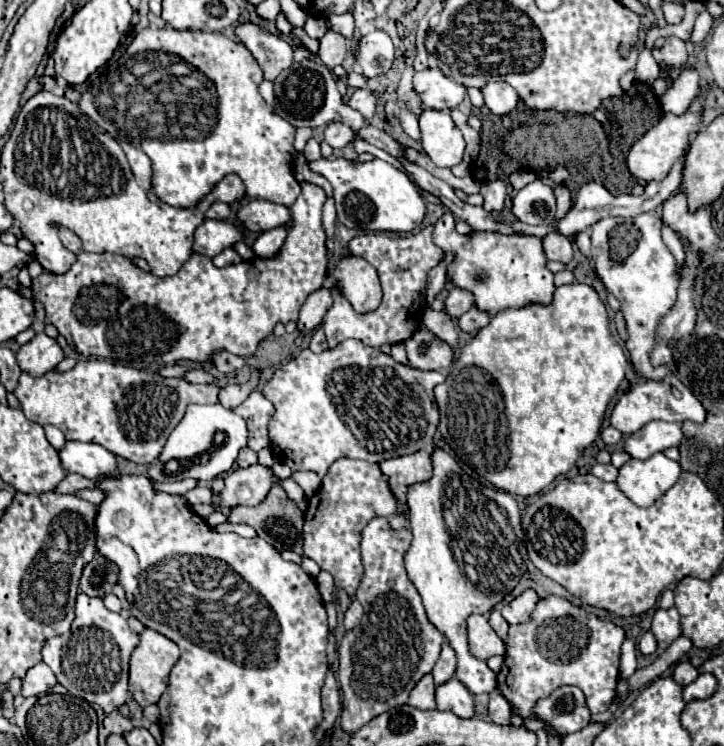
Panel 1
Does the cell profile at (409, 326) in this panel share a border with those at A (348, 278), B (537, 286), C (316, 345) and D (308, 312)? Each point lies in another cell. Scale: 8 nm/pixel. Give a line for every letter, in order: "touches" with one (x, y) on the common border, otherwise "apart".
A: touches (379, 283)
B: touches (434, 243)
C: touches (325, 337)
D: touches (330, 307)

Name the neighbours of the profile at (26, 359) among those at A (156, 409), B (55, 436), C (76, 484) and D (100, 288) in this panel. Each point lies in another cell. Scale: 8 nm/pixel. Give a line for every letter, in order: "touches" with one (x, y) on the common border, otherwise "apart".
A: touches (37, 376)
B: apart
C: apart
D: touches (43, 306)

